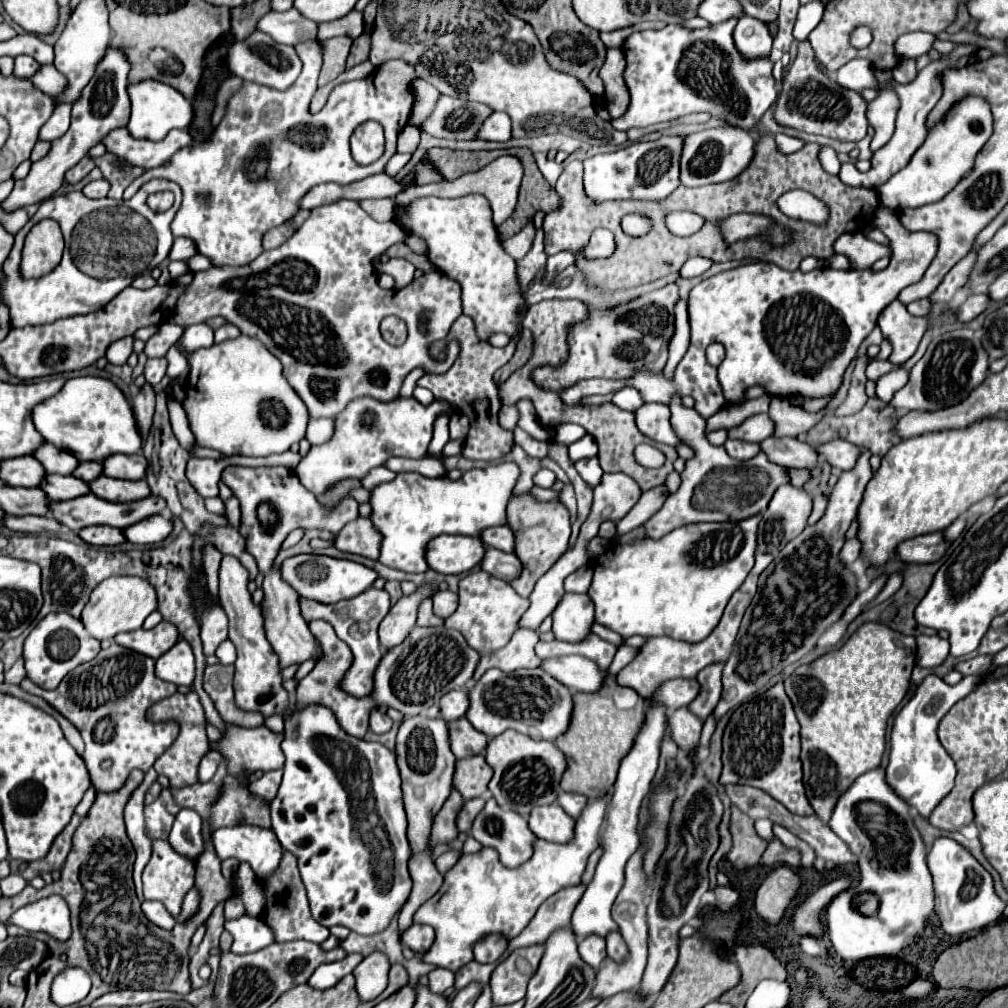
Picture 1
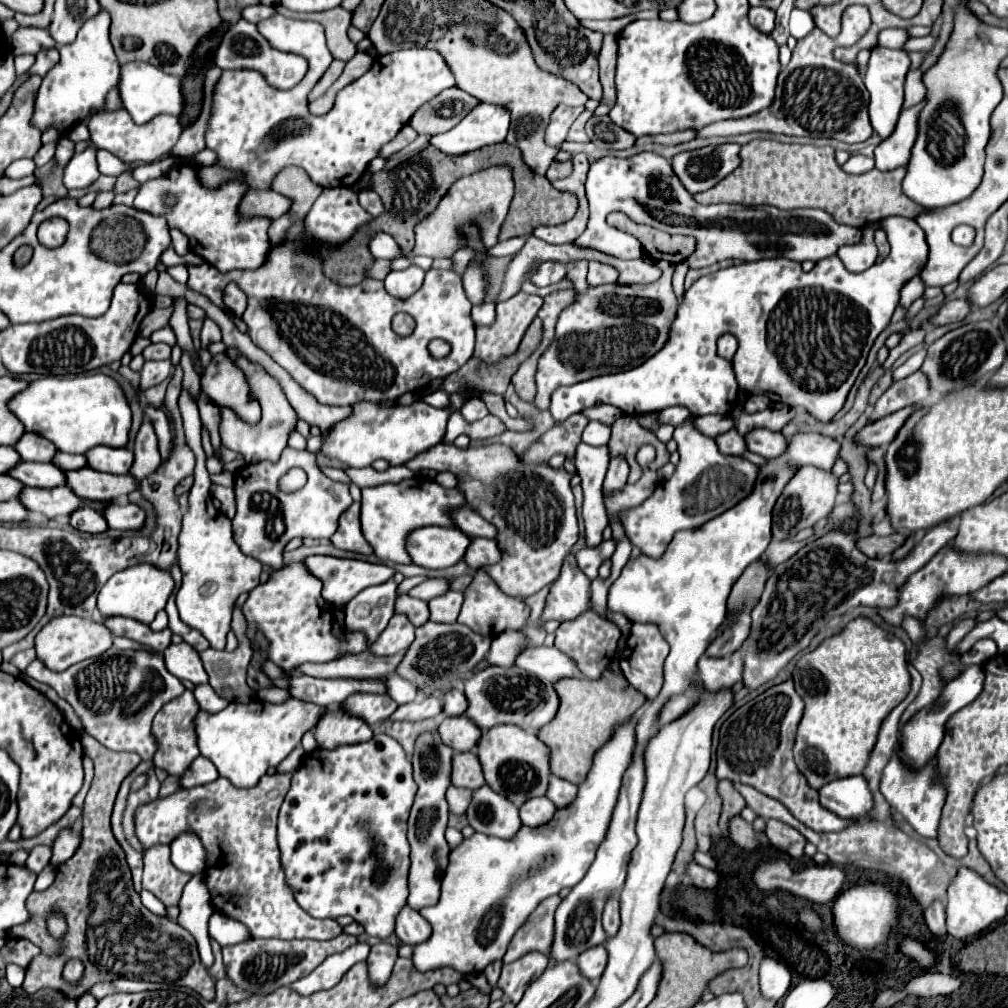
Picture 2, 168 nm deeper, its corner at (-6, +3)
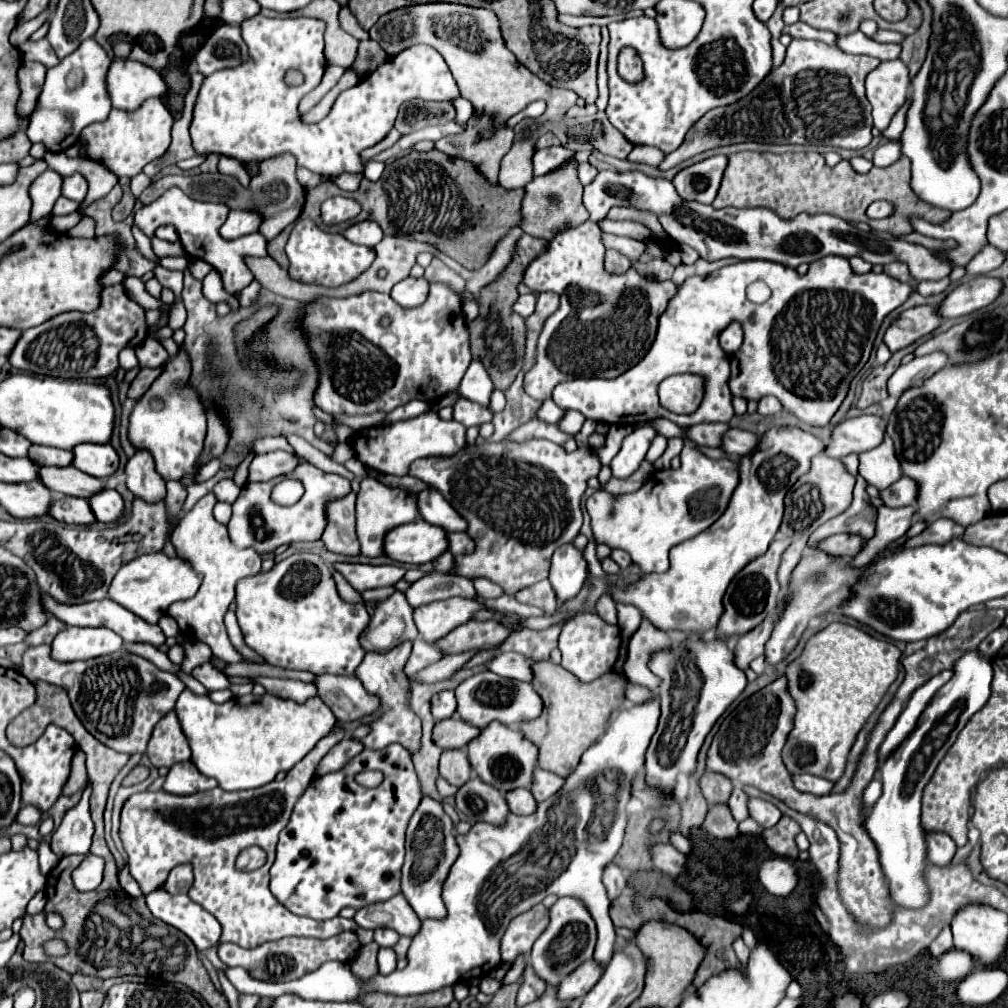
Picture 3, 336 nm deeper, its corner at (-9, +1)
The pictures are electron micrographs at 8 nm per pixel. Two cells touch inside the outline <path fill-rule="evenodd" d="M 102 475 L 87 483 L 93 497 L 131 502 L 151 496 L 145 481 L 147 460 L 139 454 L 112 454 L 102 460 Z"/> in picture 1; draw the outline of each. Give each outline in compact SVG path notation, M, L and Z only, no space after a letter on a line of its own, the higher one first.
M112 454L102 460L102 474L121 480L143 480L147 460L139 454Z
M105 474L87 483L93 497L108 502L131 502L151 496L150 487L143 480L121 480Z

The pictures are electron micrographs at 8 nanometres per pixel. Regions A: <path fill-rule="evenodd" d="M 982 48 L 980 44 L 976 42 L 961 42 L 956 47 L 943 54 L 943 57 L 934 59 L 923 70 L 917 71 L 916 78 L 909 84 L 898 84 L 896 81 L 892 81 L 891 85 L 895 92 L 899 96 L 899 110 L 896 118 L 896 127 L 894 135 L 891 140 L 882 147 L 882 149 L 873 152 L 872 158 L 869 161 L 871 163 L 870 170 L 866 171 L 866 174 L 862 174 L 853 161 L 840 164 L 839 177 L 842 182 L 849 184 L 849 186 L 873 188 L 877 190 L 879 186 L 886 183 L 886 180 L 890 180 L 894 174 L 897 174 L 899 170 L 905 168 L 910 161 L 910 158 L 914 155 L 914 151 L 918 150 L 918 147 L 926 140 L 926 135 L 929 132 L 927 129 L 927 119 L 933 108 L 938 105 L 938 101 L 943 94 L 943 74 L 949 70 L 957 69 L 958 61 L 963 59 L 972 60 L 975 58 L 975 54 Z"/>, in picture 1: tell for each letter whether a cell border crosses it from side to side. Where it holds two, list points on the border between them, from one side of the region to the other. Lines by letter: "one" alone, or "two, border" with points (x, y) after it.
A: one

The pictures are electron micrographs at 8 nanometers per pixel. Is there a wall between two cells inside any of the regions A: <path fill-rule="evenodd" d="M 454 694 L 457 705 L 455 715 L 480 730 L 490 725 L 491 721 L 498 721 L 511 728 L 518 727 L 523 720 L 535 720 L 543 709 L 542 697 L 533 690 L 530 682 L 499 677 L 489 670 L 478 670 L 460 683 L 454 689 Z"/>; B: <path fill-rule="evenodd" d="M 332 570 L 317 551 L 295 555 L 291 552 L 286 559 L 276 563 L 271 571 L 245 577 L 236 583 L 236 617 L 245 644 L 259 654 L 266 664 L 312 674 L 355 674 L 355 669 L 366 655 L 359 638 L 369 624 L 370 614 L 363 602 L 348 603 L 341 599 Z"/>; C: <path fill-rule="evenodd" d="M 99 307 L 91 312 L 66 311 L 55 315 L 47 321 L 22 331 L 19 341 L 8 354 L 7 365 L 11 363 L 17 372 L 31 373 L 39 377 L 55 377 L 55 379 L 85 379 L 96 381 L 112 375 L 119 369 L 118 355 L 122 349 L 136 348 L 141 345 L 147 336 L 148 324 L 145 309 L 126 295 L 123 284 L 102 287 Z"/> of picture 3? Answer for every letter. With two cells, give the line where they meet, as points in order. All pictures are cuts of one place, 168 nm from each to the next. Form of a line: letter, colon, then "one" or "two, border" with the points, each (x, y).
A: one
B: one
C: one

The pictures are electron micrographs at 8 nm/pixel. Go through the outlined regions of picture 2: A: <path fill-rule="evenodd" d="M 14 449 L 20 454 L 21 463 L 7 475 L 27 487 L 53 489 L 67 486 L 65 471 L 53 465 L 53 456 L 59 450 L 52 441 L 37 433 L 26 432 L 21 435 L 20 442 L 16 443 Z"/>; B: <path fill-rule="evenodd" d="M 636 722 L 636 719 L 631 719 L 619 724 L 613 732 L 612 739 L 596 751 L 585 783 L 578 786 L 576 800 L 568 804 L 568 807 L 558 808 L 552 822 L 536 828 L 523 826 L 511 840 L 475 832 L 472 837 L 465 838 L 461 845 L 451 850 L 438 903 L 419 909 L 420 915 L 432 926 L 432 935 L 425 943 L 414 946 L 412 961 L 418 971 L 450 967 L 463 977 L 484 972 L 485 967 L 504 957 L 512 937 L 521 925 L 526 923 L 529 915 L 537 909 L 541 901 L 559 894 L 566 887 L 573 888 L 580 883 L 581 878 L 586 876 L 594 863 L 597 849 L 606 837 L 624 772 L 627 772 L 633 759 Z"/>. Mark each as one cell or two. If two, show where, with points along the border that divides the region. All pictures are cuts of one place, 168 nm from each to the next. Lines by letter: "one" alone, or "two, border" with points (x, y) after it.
A: two, border (21, 460), (37, 462), (52, 463)
B: one

